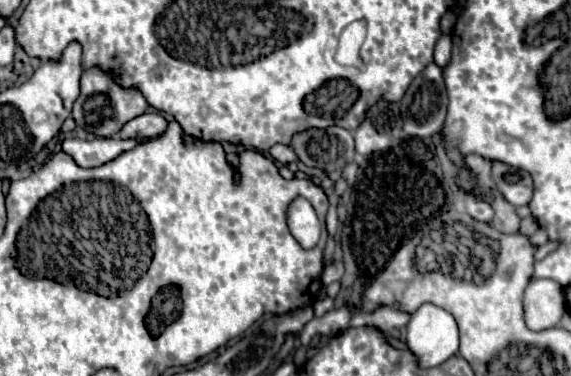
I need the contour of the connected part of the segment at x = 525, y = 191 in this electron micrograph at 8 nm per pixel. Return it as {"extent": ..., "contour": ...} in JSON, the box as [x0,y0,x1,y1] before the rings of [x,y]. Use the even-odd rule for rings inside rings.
{"extent":[491,161,533,207],"contour":[[[493,161],[493,169],[491,169],[491,177],[497,185],[497,189],[503,193],[503,197],[519,207],[519,205],[527,205],[533,197],[533,179],[527,171],[523,169],[515,169],[511,165]]]}

